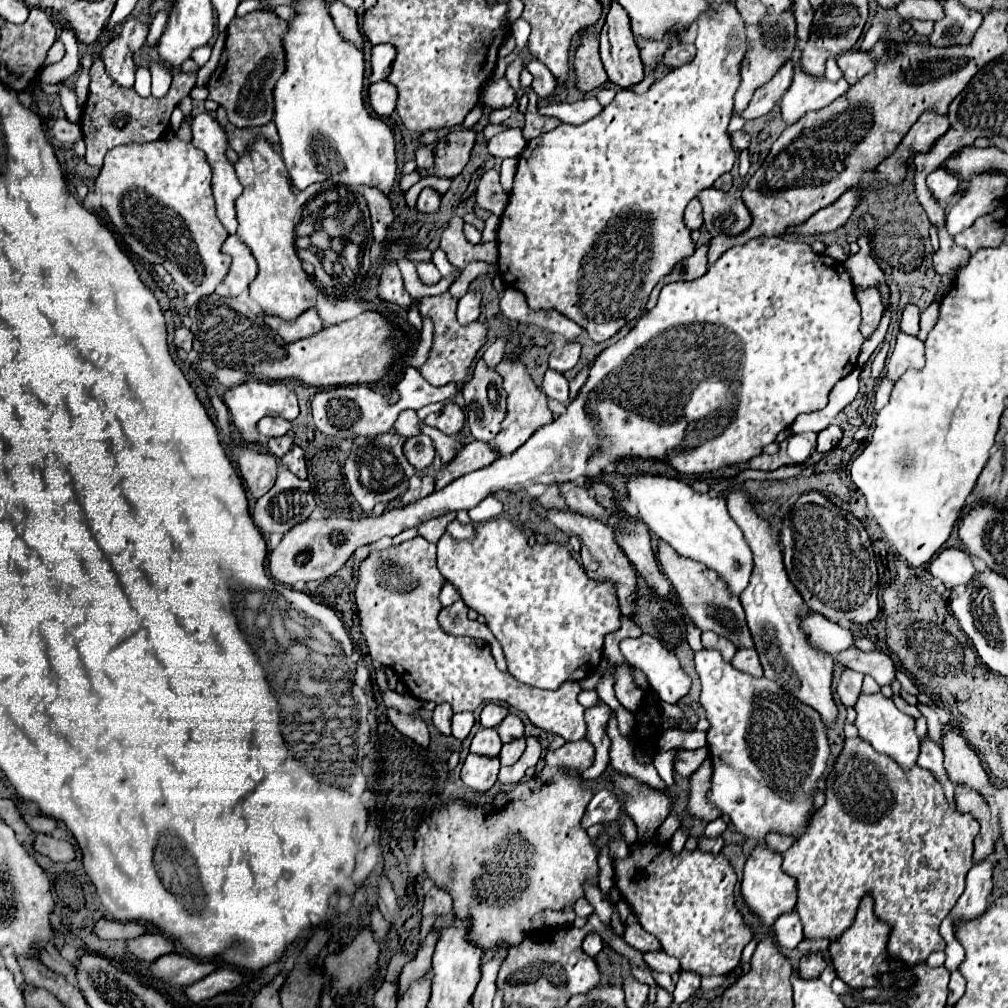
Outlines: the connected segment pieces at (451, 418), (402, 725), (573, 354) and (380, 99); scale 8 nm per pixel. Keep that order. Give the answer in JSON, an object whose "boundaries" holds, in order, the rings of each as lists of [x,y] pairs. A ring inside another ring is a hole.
{"boundaries":[[[[447,402],[447,404],[443,406],[443,410],[441,410],[439,416],[429,414],[429,416],[425,418],[425,424],[427,424],[427,426],[435,426],[435,428],[439,428],[443,434],[451,436],[451,434],[457,434],[457,432],[463,428],[463,424],[465,424],[465,412],[463,412],[455,402]]],[[[387,710],[387,716],[391,720],[391,724],[405,736],[409,736],[411,740],[415,740],[421,746],[429,746],[429,732],[427,732],[427,724],[419,718],[419,716],[405,716],[399,714],[395,710]]],[[[569,342],[561,350],[553,350],[549,356],[549,368],[557,372],[565,372],[577,364],[581,356],[581,344],[579,342]]],[[[387,80],[369,86],[369,102],[379,116],[391,116],[397,106],[397,98],[399,98],[397,86]]]]}

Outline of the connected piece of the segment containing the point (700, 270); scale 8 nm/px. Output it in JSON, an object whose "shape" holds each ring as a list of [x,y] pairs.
{"shape":[[[705,244],[699,246],[693,252],[693,256],[685,258],[681,264],[683,266],[679,270],[683,270],[683,272],[673,272],[669,276],[669,280],[695,280],[695,278],[703,276],[707,272],[707,246]]]}

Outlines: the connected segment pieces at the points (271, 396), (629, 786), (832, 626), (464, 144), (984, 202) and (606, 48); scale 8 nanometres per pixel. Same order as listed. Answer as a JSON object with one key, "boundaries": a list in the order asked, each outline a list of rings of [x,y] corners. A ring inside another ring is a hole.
{"boundaries":[[[[249,380],[241,386],[229,388],[223,394],[223,400],[231,412],[231,420],[237,426],[237,430],[243,434],[243,442],[259,442],[259,434],[255,430],[257,420],[261,420],[263,416],[281,416],[285,420],[291,420],[299,414],[299,406],[297,406],[297,396],[283,384],[283,382],[257,382],[257,380]]],[[[615,774],[615,784],[625,794],[625,810],[637,824],[639,840],[653,840],[661,822],[669,816],[671,798],[665,790],[655,790],[631,776]]],[[[809,610],[803,618],[801,630],[807,636],[807,640],[811,642],[811,646],[815,650],[825,652],[827,656],[831,656],[835,660],[835,656],[847,648],[855,646],[855,634],[849,628],[843,628],[831,620],[827,620],[823,614]]],[[[455,130],[447,132],[441,142],[437,142],[435,148],[435,168],[421,170],[423,176],[435,174],[435,176],[457,176],[469,162],[471,148],[475,144],[475,130]]],[[[979,174],[971,178],[965,196],[947,216],[947,232],[951,236],[967,230],[979,216],[989,214],[1005,198],[1007,178],[1001,174]]],[[[611,2],[611,10],[601,30],[599,42],[603,68],[613,84],[631,88],[643,80],[645,66],[641,52],[635,44],[627,12],[617,2]]]]}

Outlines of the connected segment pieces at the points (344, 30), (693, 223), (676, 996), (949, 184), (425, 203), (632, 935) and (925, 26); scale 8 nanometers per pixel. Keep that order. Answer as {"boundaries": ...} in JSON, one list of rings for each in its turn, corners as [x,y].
{"boundaries":[[[[335,2],[335,4],[331,4],[329,14],[331,14],[331,18],[333,18],[339,34],[345,36],[345,40],[351,42],[357,50],[363,50],[365,38],[363,38],[363,34],[361,34],[361,30],[359,30],[357,12],[351,10],[351,8],[347,8],[347,6],[341,4],[341,2]]],[[[693,198],[685,210],[685,224],[691,230],[697,230],[703,224],[703,208],[697,198]]],[[[681,972],[679,980],[677,980],[677,986],[673,990],[673,1002],[677,1006],[687,1002],[699,990],[699,982],[701,982],[701,978],[697,974],[693,974],[693,972]]],[[[937,168],[927,176],[927,186],[939,204],[945,204],[959,188],[959,180],[943,168]]],[[[423,188],[417,200],[417,210],[419,212],[437,212],[441,206],[441,194],[433,188]]],[[[639,924],[627,926],[625,942],[631,944],[633,948],[637,948],[639,952],[657,952],[657,950],[661,950],[659,940],[655,936],[651,936],[649,932],[645,932]]],[[[915,19],[906,20],[907,23],[911,25],[911,27],[915,30],[916,33],[928,37],[934,27],[934,23],[931,21],[920,21]]]]}

